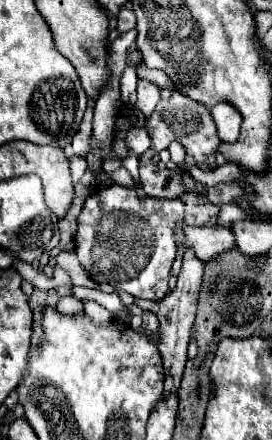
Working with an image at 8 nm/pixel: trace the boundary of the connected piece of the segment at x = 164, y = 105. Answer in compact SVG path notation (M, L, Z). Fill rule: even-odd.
M173 91L169 99L161 99L157 103L151 117L145 119L145 129L151 133L151 147L155 151L163 151L169 147L171 141L177 141L185 147L187 155L193 157L197 163L203 163L207 155L217 153L217 147L221 143L221 139L217 137L211 113L203 105L181 95L179 91Z

